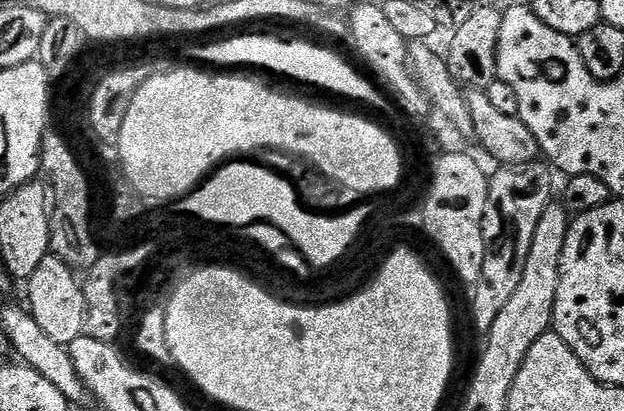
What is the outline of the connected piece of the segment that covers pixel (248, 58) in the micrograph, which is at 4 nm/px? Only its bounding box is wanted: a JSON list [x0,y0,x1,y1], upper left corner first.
[186,35,380,107]

